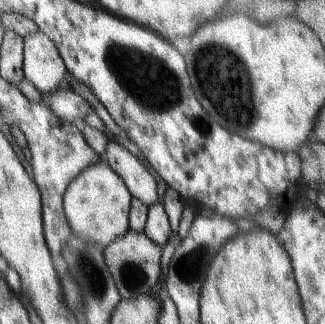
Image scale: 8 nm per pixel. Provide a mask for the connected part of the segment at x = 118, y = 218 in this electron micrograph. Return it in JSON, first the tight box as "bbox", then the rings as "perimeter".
{"bbox":[63,161,132,249],"perimeter":[[[104,161],[88,166],[77,175],[63,195],[63,210],[74,236],[104,249],[129,230],[132,194],[115,171]]]}

